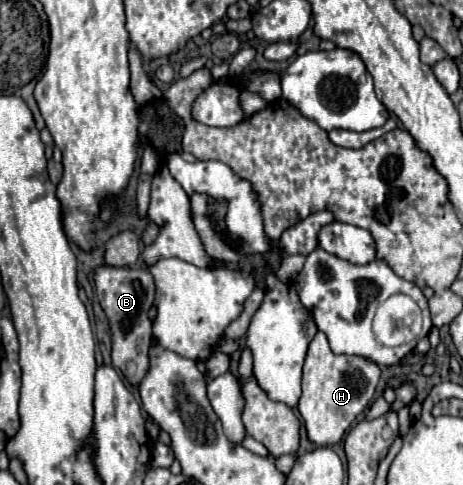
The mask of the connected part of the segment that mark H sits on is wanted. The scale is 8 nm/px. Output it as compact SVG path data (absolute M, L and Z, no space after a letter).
M317 331L307 351L303 367L303 395L297 405L307 427L307 437L317 445L339 443L353 419L357 419L365 407L369 407L379 377L381 369L377 363L357 355L335 355L325 333Z

